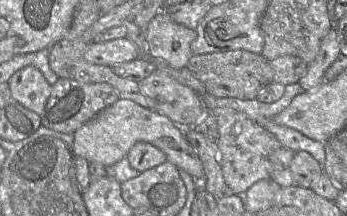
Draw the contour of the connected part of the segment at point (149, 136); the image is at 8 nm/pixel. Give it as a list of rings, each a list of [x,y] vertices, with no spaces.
[[[118,99],[79,128],[74,133],[71,151],[75,156],[107,167],[125,158],[132,146],[139,141],[161,149],[169,162],[187,172],[198,182],[203,181],[205,173],[202,161],[186,139],[184,128],[157,111],[142,107],[128,99]]]

